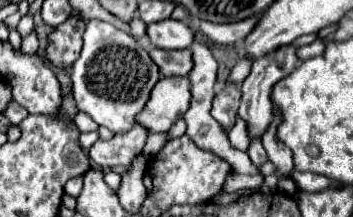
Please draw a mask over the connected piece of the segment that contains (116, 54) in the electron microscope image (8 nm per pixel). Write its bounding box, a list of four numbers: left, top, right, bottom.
[72,20,158,132]

